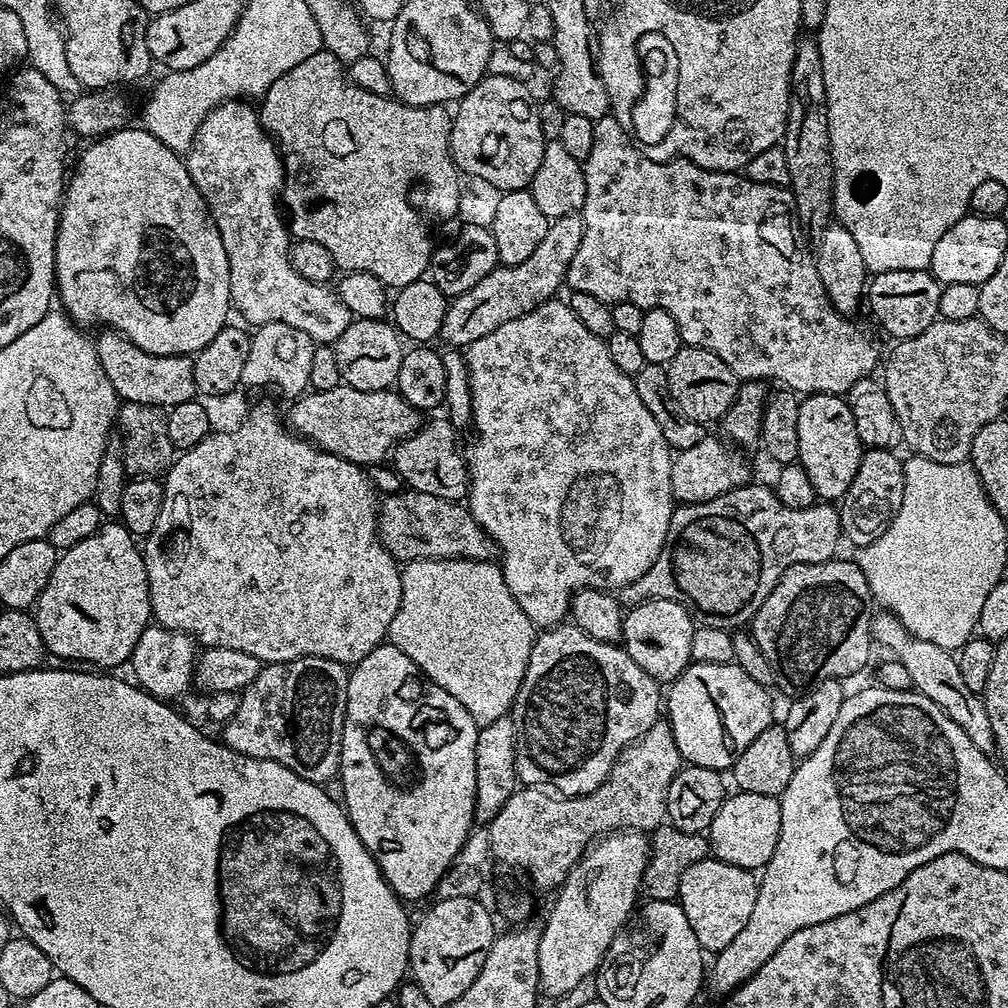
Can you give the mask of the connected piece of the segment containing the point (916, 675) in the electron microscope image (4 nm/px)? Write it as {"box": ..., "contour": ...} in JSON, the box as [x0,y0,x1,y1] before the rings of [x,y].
{"box":[872,610,996,754],"contour":[[[887,610],[877,611],[873,615],[872,639],[879,647],[881,644],[882,647],[892,651],[889,653],[900,660],[902,666],[906,666],[906,671],[910,673],[913,689],[930,698],[930,702],[934,702],[934,706],[938,706],[938,710],[942,710],[942,714],[946,714],[950,722],[955,722],[966,733],[966,738],[970,738],[970,742],[978,746],[978,750],[989,754],[996,752],[990,714],[986,714],[981,693],[970,690],[970,686],[962,682],[962,670],[958,670],[956,656],[949,649],[934,646],[934,642],[926,642],[910,635],[906,626],[902,626],[900,619]]]}

